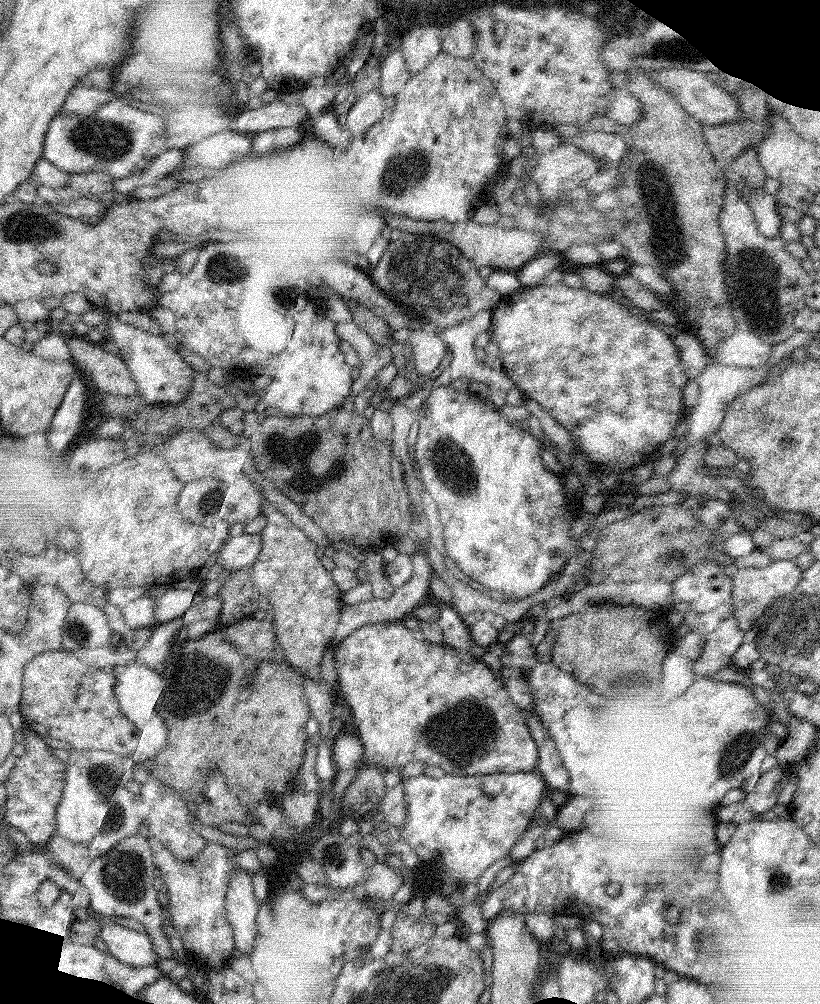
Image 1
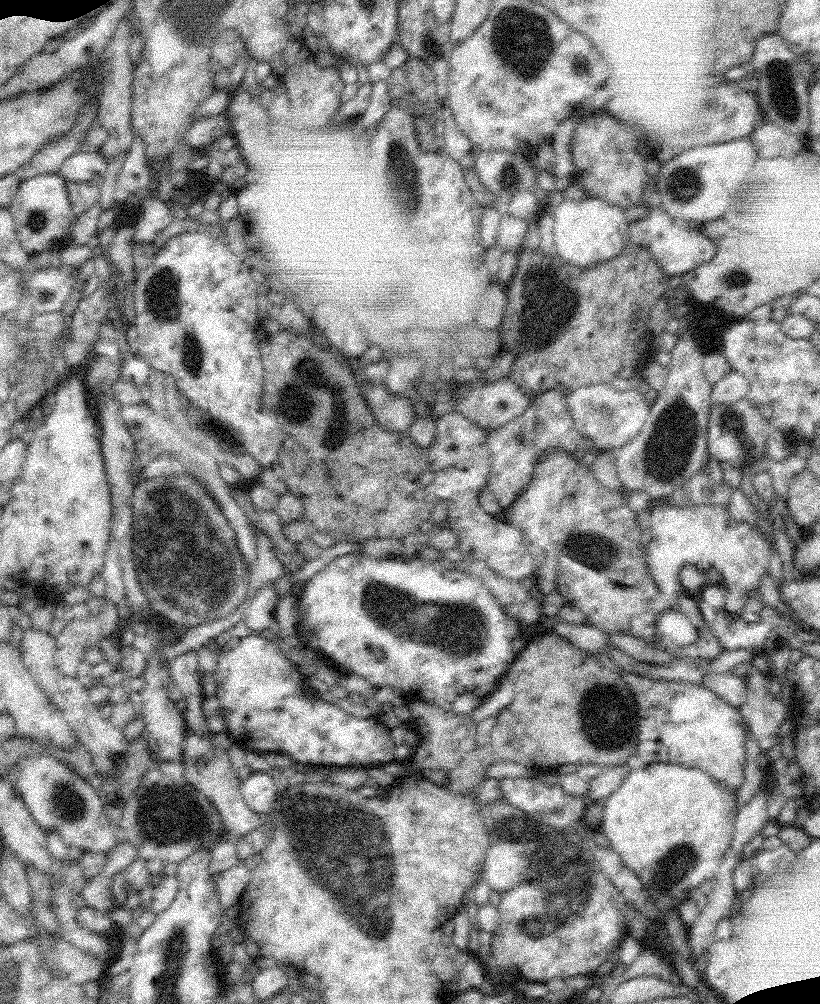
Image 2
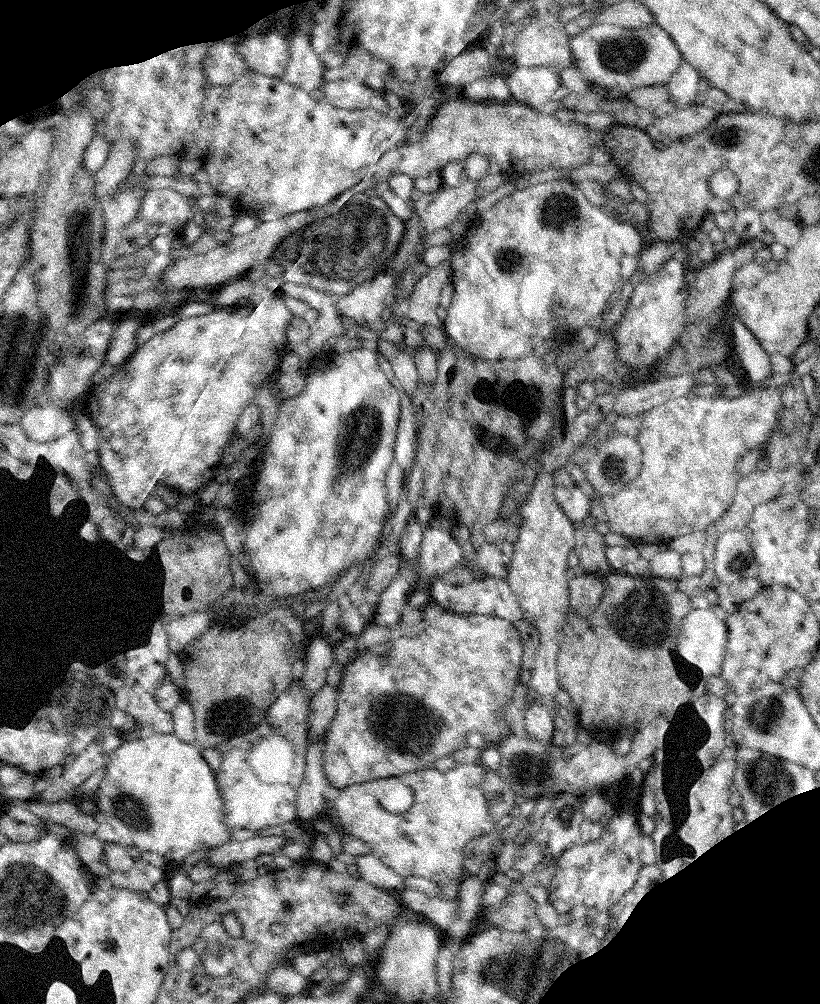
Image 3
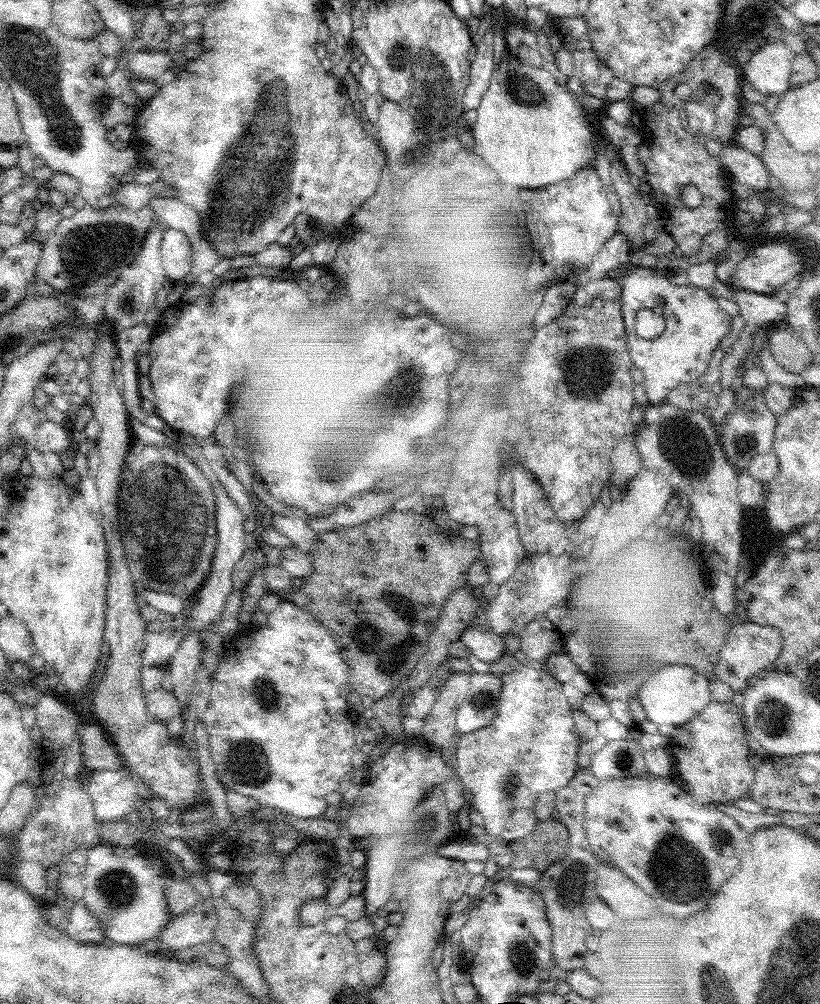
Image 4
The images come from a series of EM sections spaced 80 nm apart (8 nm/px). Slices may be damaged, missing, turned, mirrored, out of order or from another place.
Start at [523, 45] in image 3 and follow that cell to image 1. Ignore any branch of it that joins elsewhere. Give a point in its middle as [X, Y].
[187, 125]

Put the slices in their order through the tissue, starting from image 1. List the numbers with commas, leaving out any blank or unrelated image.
1, 3, 4, 2

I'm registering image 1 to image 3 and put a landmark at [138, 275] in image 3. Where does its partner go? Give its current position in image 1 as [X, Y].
[592, 230]

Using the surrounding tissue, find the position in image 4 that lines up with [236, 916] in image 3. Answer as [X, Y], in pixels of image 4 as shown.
[673, 150]

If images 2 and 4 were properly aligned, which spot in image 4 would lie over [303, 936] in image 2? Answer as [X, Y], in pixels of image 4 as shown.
[196, 97]

